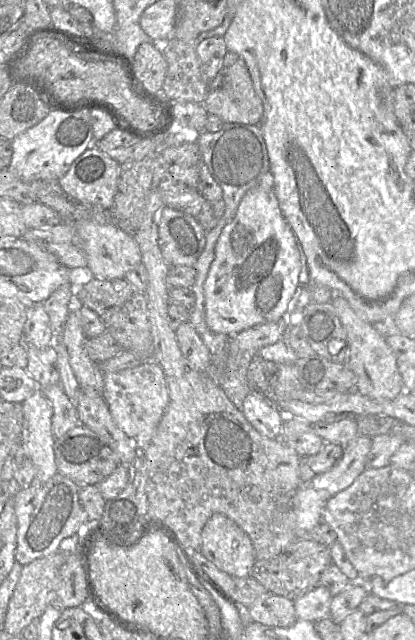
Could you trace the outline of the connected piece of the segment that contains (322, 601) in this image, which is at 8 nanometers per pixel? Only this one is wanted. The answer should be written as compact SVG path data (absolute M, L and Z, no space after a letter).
M319 584L312 591L293 601L297 619L315 623L329 617L332 599L330 591Z

